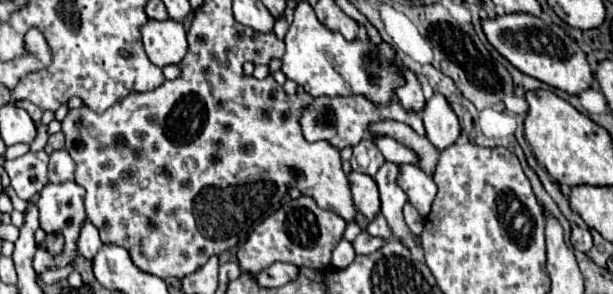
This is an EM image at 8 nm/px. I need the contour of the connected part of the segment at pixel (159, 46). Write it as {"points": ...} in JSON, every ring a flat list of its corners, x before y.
{"points":[[170,18,164,22,148,20,142,30,142,40,148,60,160,68,180,64,188,52,184,26]]}

